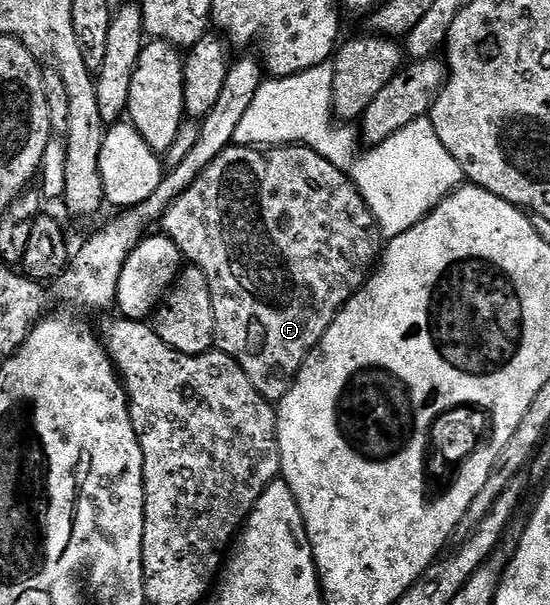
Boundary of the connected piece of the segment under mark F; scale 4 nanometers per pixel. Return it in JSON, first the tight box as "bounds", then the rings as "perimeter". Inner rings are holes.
{"bounds":[162,143,385,403],"perimeter":[[[232,143],[228,149],[221,151],[209,163],[209,167],[205,167],[205,171],[197,175],[195,182],[163,212],[162,225],[162,236],[167,237],[178,247],[184,262],[190,263],[207,276],[215,320],[215,345],[218,352],[234,359],[245,371],[245,375],[249,375],[249,383],[253,383],[253,387],[257,387],[260,395],[272,403],[277,403],[293,387],[305,359],[319,345],[319,340],[325,335],[325,331],[329,331],[333,319],[343,310],[343,304],[371,276],[385,248],[385,235],[379,230],[375,216],[369,211],[355,182],[342,168],[334,166],[333,163],[329,163],[329,159],[311,150],[309,146],[301,144],[256,147]]]}

